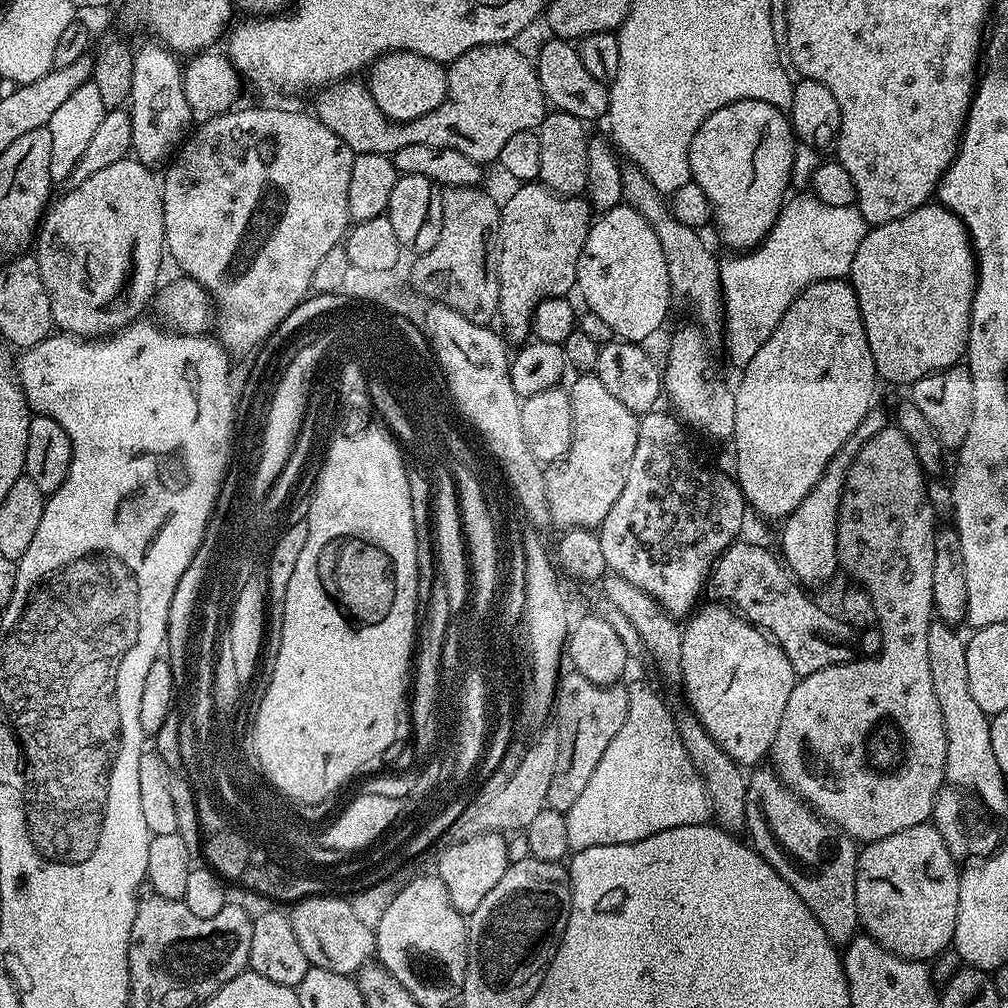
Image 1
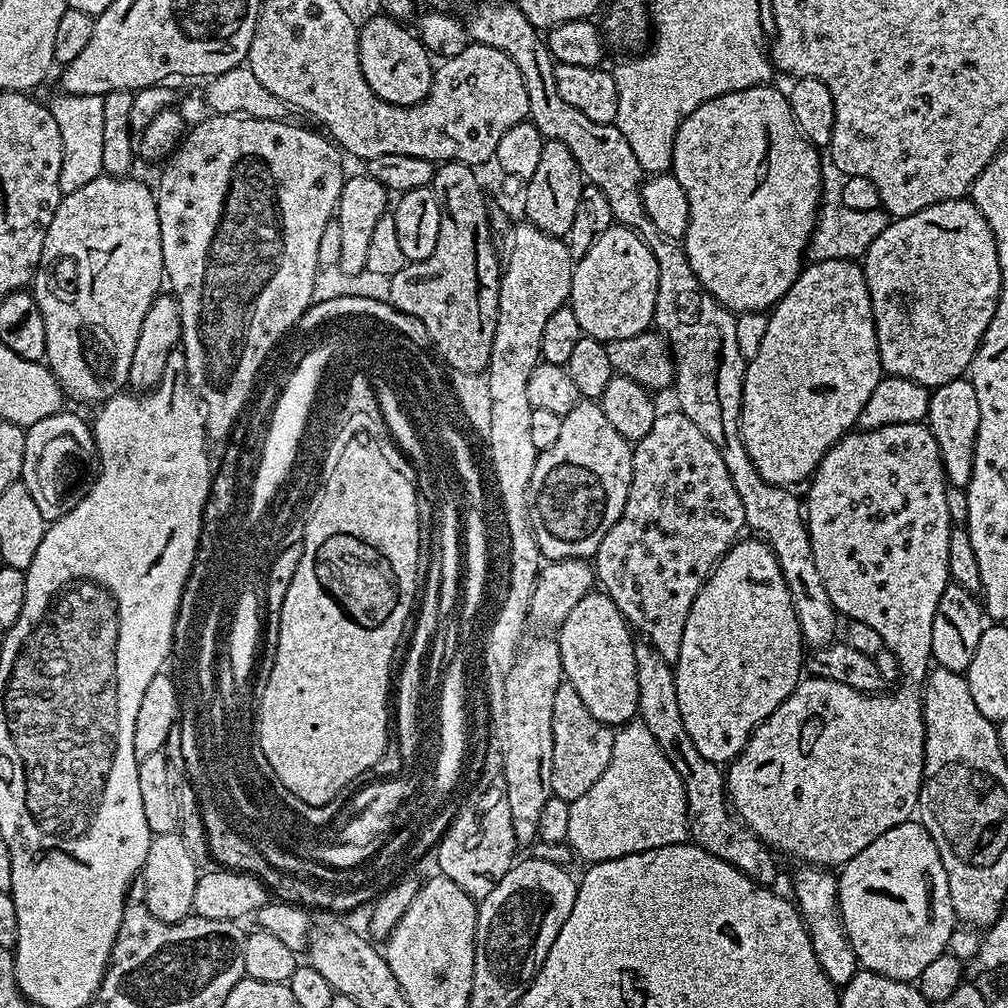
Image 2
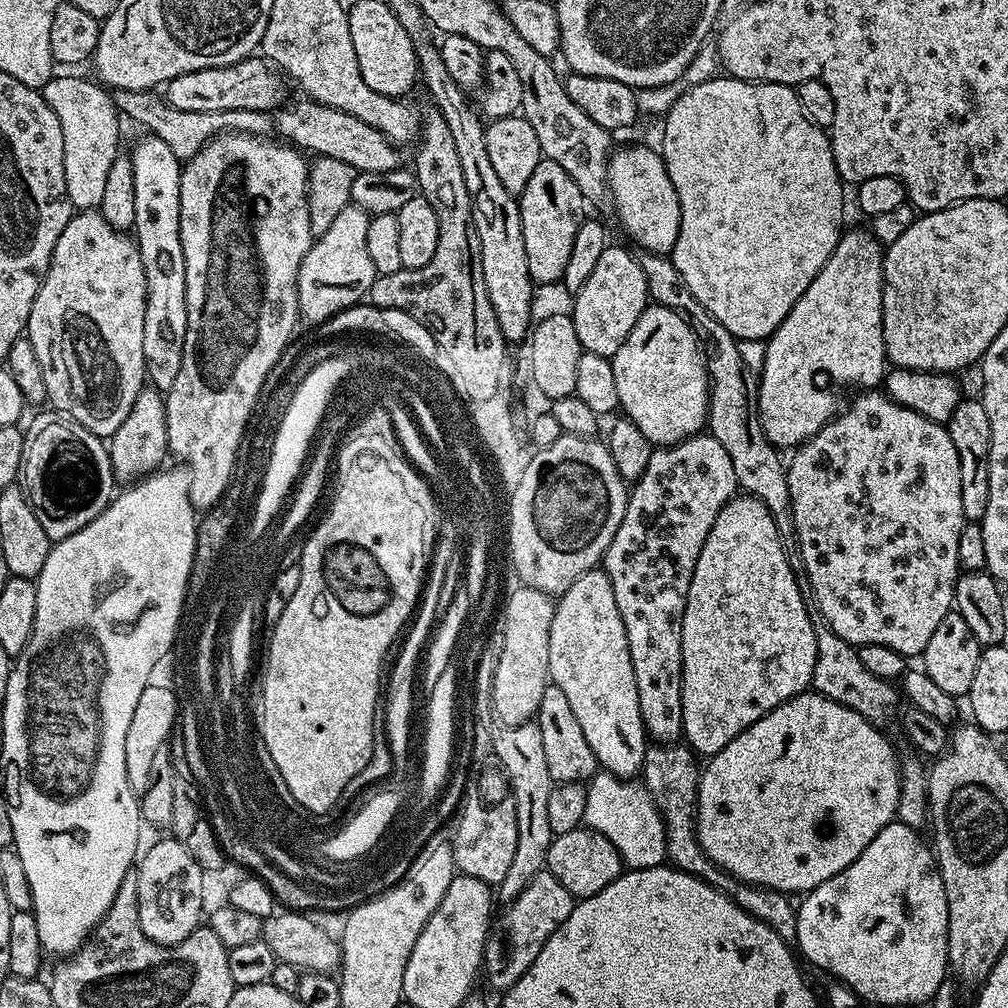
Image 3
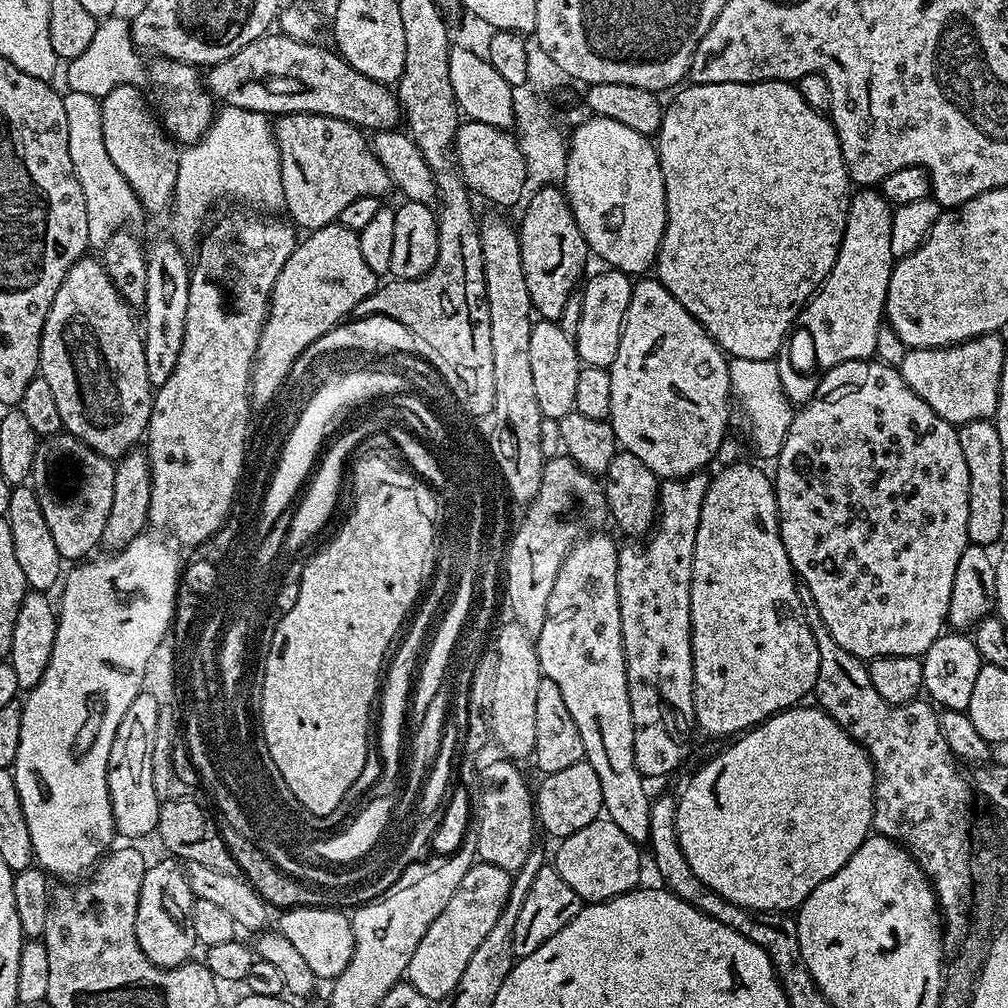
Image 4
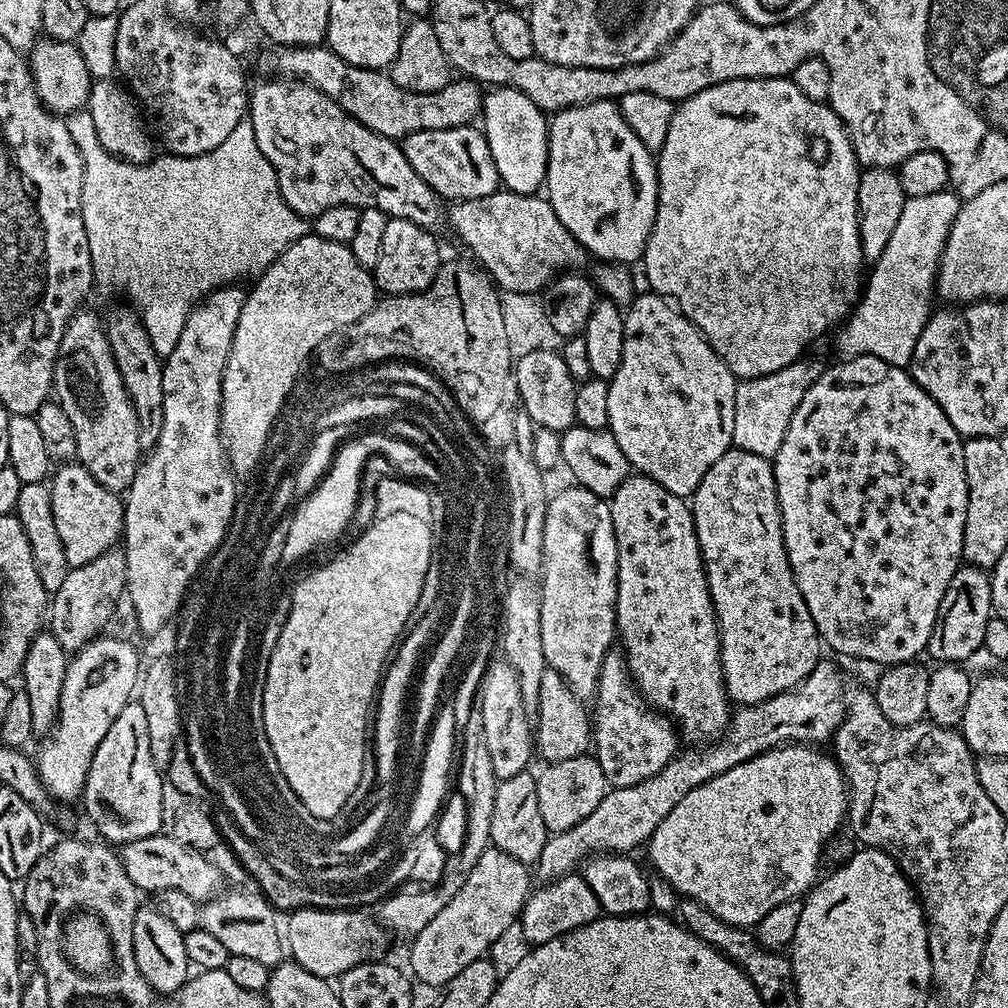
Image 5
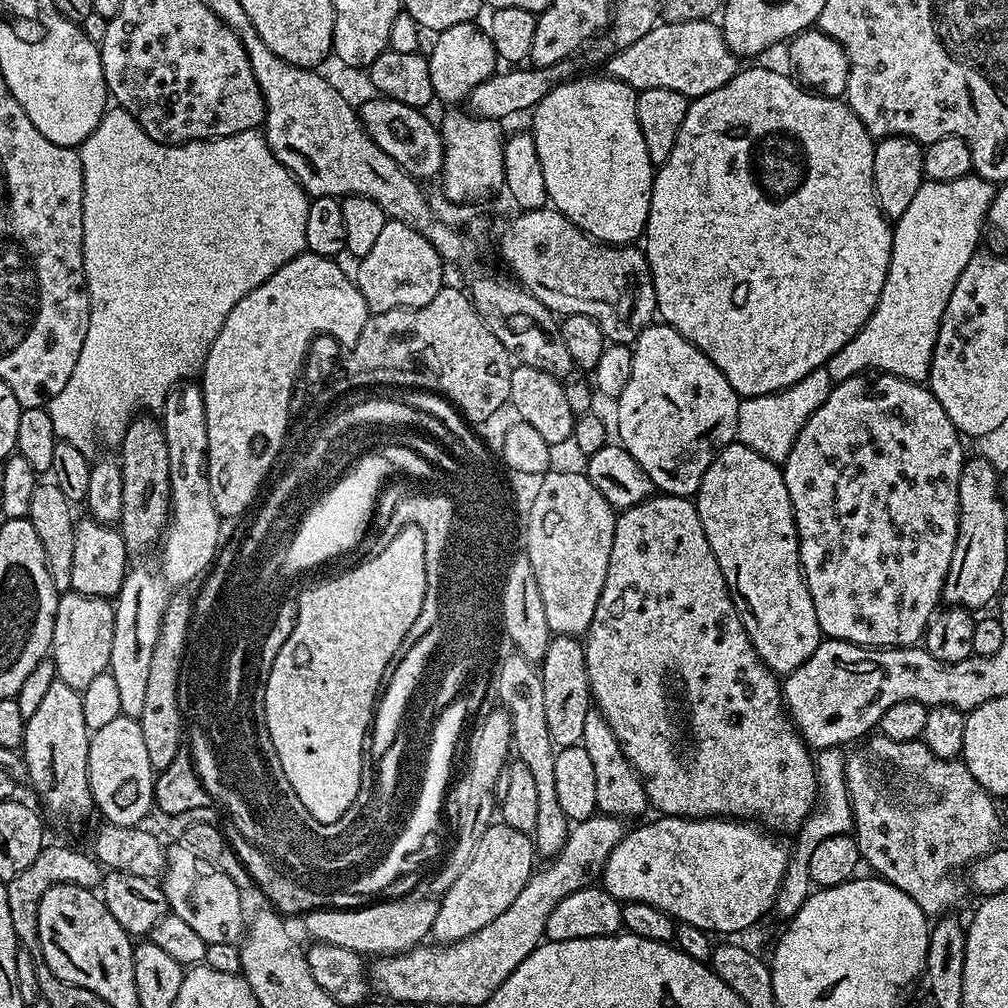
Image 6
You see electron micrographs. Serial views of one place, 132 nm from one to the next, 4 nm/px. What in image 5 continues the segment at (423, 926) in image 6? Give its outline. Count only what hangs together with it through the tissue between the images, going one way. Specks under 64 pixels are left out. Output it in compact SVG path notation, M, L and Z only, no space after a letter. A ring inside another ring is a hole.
M295 909L289 915L288 936L286 932L286 946L291 957L304 969L327 980L338 978L356 965L377 959L388 936L373 917L370 919L362 914L365 913L347 909Z

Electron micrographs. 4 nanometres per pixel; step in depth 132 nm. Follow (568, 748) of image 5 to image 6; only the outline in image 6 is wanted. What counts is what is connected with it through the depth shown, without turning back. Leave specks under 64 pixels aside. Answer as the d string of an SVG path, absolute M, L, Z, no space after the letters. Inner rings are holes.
M553 635L538 671L542 678L542 695L546 709L546 726L557 749L574 746L582 738L586 714L593 707L592 687L588 681L584 644L574 636Z

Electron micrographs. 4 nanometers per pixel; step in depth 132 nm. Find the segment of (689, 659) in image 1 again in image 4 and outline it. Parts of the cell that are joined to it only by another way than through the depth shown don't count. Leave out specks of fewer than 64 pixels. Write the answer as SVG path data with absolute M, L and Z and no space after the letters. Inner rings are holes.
M737 462L721 467L720 473L708 481L706 498L702 498L702 514L698 518L698 538L694 542L694 566L692 567L692 585L690 586L690 622L692 623L692 705L696 711L694 724L697 729L709 732L712 736L735 737L750 728L755 728L763 720L769 720L777 712L797 707L804 695L811 693L818 678L818 646L810 626L806 622L806 614L802 602L798 602L796 585L798 577L792 570L792 563L786 554L786 546L782 546L780 537L780 511L776 508L776 490L774 480L760 468L752 464Z

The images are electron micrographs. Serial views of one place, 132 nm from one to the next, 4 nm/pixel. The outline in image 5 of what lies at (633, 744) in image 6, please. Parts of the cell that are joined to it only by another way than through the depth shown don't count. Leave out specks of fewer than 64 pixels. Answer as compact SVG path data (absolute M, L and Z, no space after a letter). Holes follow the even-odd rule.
M630 474L618 486L618 490L610 497L612 510L612 521L614 522L614 538L618 550L618 574L616 575L616 631L618 633L618 644L626 653L628 662L628 673L636 682L636 688L644 697L645 702L655 711L667 714L674 721L679 735L684 736L693 745L700 746L713 738L719 737L724 729L728 727L730 719L730 701L728 691L724 689L724 672L720 661L720 627L716 621L716 611L710 598L708 579L704 569L704 559L700 553L698 534L694 526L692 509L689 501L683 496L672 494L670 490L660 485L658 481L641 474Z

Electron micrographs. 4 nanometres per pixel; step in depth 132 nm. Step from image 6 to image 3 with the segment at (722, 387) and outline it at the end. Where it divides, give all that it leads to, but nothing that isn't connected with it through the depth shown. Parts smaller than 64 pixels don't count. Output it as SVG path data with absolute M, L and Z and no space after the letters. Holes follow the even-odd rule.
M655 302L649 303L639 315L634 329L627 335L626 341L610 358L614 366L614 378L617 379L617 391L623 415L638 426L647 440L657 447L677 444L688 436L697 435L707 423L708 381L707 361L699 340L693 333L688 321L673 308Z

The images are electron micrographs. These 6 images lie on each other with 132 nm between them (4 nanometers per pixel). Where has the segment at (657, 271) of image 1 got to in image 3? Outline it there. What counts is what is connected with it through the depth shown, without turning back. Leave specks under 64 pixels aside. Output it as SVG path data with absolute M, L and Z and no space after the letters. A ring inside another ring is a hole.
M607 246L602 250L594 272L571 302L570 315L574 330L578 330L581 349L611 358L626 341L639 315L650 303L646 274L642 274L642 266L631 251L628 253L624 248Z

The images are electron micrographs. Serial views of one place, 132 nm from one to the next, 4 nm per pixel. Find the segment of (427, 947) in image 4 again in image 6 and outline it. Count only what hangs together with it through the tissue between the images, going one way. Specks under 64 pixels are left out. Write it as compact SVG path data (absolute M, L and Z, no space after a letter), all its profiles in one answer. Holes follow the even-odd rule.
M494 822L478 838L478 846L474 846L474 854L470 862L458 874L458 878L439 897L437 918L430 933L433 941L440 944L453 944L462 938L470 938L482 926L490 926L518 894L526 886L534 871L534 840L529 833L514 830L514 826L506 826L502 822Z

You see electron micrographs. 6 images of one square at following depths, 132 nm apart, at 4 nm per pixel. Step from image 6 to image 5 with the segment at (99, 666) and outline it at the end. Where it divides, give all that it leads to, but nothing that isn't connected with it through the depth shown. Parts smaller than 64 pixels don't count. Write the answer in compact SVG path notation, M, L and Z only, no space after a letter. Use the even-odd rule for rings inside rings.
M114 547L102 558L94 558L94 562L88 562L77 568L69 568L62 586L51 593L50 596L50 631L54 638L58 638L58 646L69 654L80 652L91 641L97 639L105 631L104 628L112 620L116 612L116 603L122 600L128 586L126 578L126 558L119 547Z

